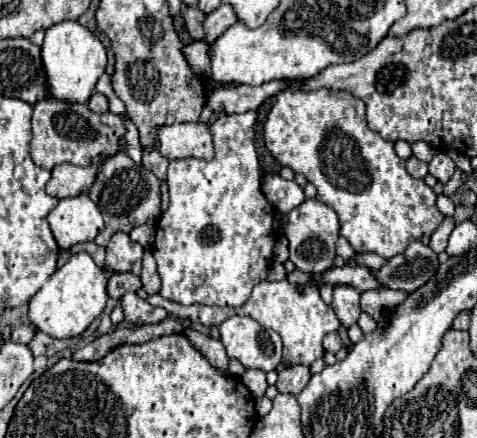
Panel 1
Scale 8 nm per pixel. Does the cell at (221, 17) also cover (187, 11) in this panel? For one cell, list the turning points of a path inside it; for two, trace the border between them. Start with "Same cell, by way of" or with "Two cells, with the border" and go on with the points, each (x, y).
Two cells, with the border (204, 41), (205, 32), (203, 27), (203, 21), (207, 15)

